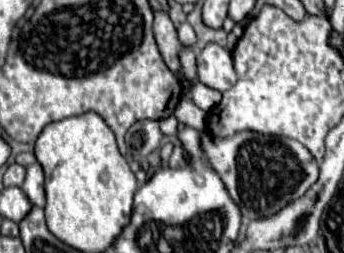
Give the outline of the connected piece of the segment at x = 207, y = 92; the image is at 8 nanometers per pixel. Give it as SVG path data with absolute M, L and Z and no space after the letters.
M195 83L191 89L191 101L203 111L211 111L221 101L221 93L203 83Z

